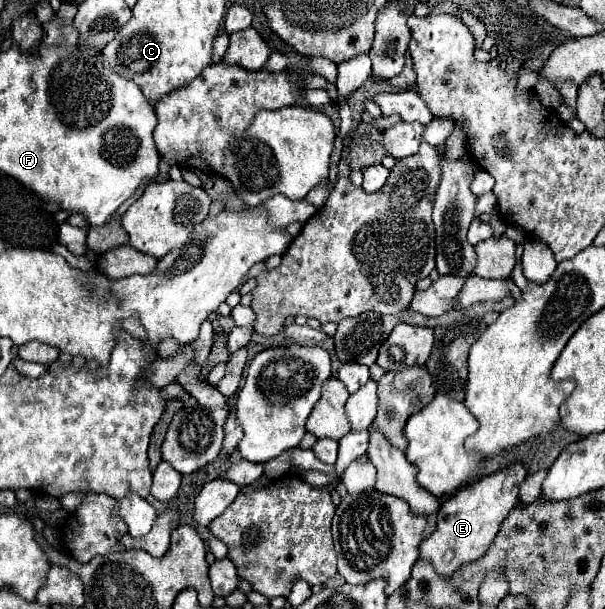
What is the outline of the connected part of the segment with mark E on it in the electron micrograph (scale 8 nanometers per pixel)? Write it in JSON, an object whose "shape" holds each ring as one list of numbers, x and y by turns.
{"shape":[[515,461,495,473,489,473,453,493,437,511,435,531,421,541,421,559,429,559,439,575,451,575,463,563,477,561,485,555,493,543,499,525,511,509,519,503,519,485,527,475,527,467,521,461]]}

